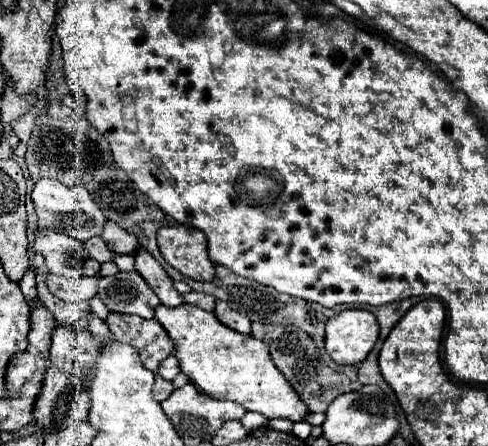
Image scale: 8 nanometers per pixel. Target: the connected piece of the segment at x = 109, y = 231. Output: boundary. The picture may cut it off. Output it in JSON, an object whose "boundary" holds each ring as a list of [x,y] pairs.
{"boundary":[[[115,223],[105,225],[103,239],[105,239],[105,243],[109,243],[111,251],[115,251],[117,255],[135,255],[141,249],[137,237],[129,231],[117,227]]]}

